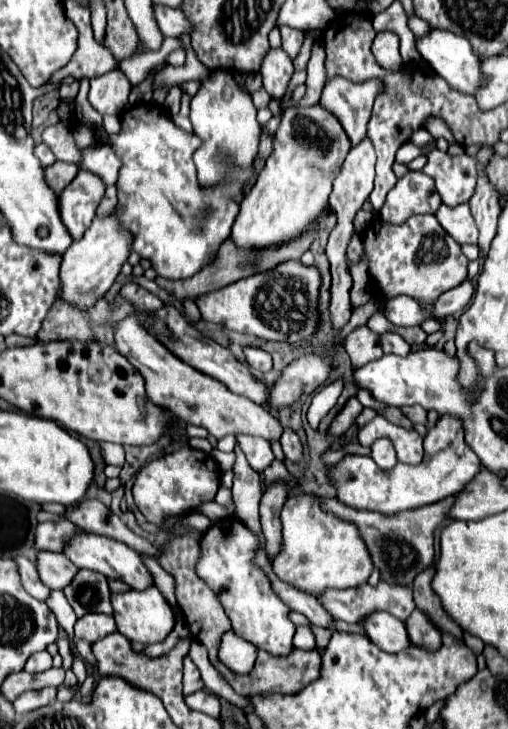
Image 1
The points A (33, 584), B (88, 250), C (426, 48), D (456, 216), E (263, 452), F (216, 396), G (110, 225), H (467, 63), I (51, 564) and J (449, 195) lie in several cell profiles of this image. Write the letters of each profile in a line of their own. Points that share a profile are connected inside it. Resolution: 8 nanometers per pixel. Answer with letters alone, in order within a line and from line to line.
A
B G
C H
D
E
F
I
J

